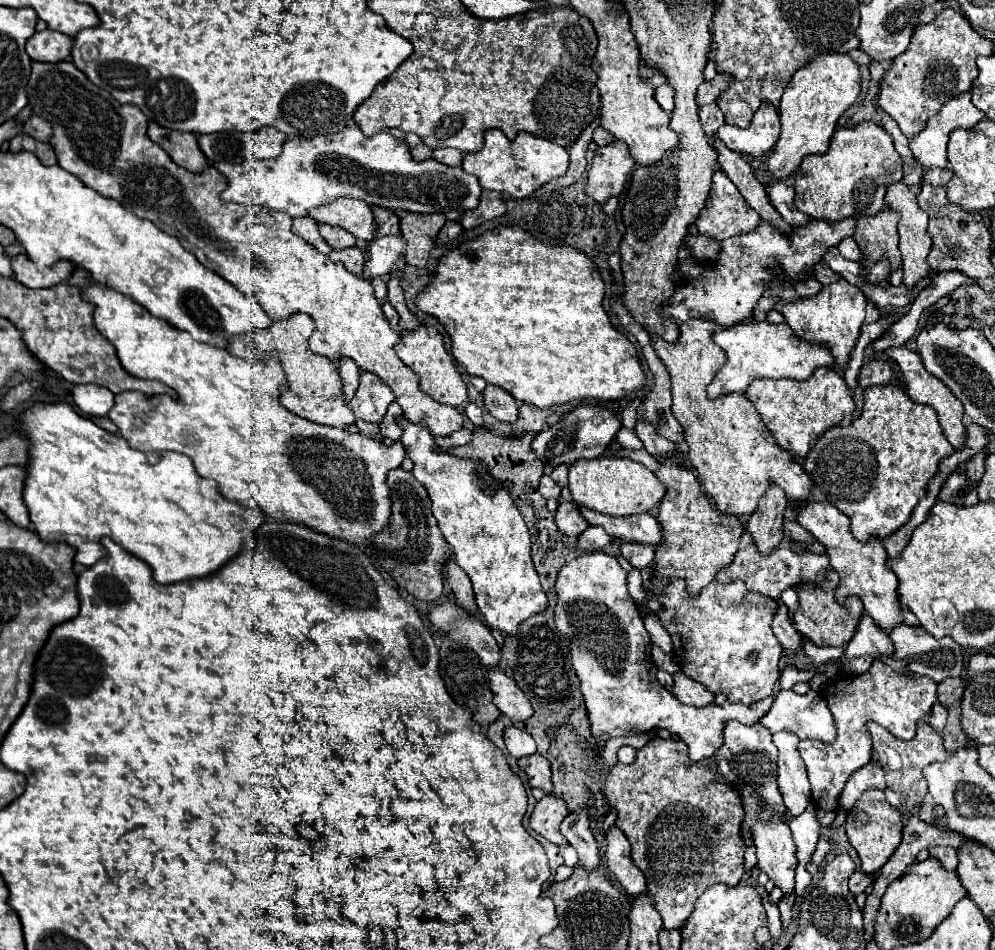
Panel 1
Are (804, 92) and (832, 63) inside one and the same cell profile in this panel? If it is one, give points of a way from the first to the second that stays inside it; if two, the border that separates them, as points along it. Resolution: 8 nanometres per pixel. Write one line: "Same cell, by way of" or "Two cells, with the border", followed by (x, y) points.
Same cell, by way of (805, 95), (816, 82), (829, 71)

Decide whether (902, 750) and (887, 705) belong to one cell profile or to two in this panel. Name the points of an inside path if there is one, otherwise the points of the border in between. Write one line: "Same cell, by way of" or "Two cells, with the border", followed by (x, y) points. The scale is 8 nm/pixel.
Two cells, with the border (872, 722), (879, 723), (881, 726), (884, 726), (890, 733), (892, 733), (894, 737), (903, 740), (912, 740), (915, 737), (916, 729)

